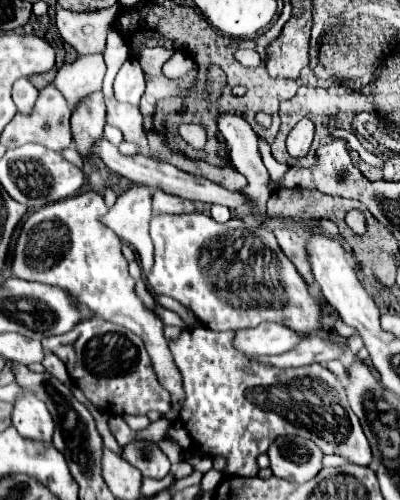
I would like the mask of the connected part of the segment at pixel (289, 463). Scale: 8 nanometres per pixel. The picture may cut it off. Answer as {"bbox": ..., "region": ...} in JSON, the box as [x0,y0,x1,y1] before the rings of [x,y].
{"bbox":[267,436,323,482],"region":[[[279,436],[267,450],[271,460],[271,470],[275,476],[307,482],[321,470],[323,452],[315,446],[315,442],[299,438],[299,436]]]}

